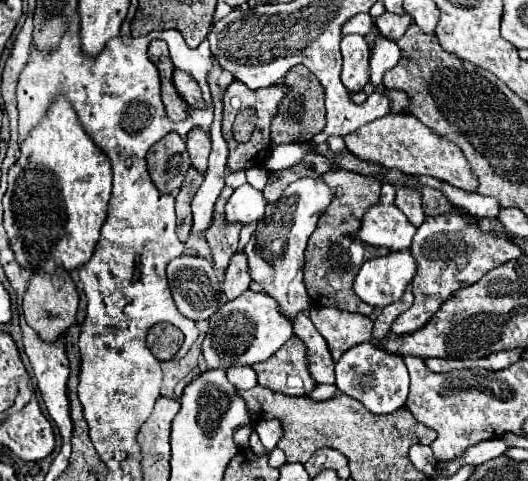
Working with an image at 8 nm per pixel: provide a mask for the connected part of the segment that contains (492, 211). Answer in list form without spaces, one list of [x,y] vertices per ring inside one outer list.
[[[417,177],[419,183],[427,185],[427,187],[433,187],[433,189],[439,189],[439,191],[445,191],[447,199],[451,199],[455,205],[461,205],[465,207],[471,215],[481,215],[481,217],[497,217],[501,213],[501,205],[497,205],[497,199],[491,199],[491,197],[483,197],[479,193],[465,193],[457,187],[451,187],[449,183],[443,183],[439,179],[433,179],[433,177]]]

